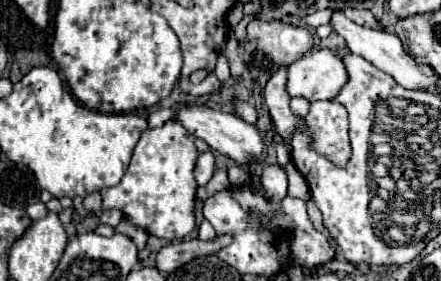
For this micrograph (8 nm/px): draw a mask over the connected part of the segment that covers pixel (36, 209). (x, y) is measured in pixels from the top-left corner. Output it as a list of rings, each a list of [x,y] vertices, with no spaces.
[[[36,202],[28,205],[25,211],[32,221],[42,219],[47,214],[47,208],[42,202]]]

